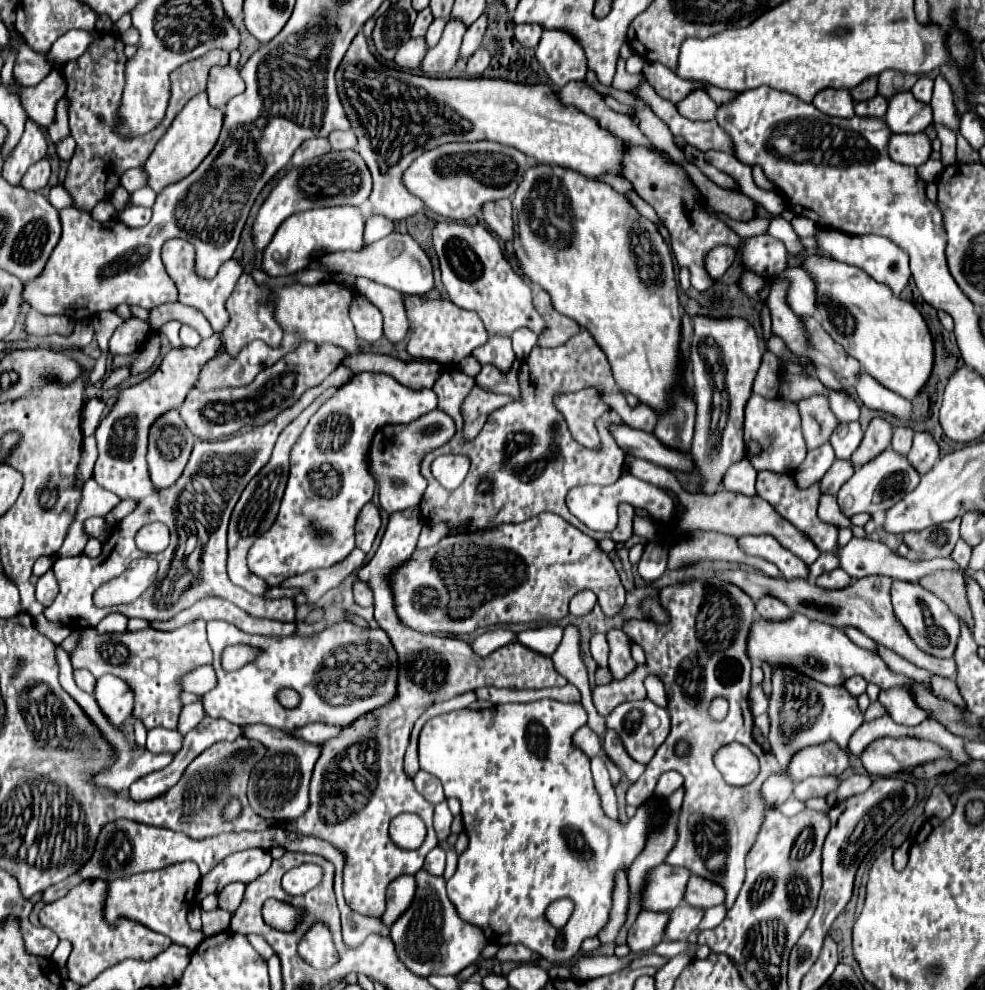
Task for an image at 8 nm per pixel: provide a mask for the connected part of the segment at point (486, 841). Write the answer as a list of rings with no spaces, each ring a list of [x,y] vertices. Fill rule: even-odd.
[[[537,700],[537,702],[521,703],[521,704],[503,704],[503,706],[491,706],[487,710],[455,710],[455,712],[447,712],[441,716],[431,718],[421,734],[419,734],[419,764],[425,772],[437,776],[443,784],[445,796],[455,796],[461,802],[461,816],[463,816],[463,824],[465,824],[465,832],[469,836],[469,846],[467,850],[459,856],[459,864],[457,864],[457,872],[453,874],[453,878],[447,882],[447,896],[453,902],[457,914],[469,922],[475,924],[483,930],[483,934],[487,936],[489,944],[495,946],[505,946],[509,944],[525,944],[527,948],[531,948],[533,952],[537,952],[539,956],[547,958],[553,964],[563,964],[567,960],[571,960],[585,938],[597,936],[597,932],[605,926],[609,910],[611,910],[611,892],[613,892],[613,874],[615,870],[623,870],[625,866],[631,866],[633,860],[637,858],[637,854],[643,850],[645,840],[649,838],[649,830],[647,824],[651,822],[653,814],[655,814],[655,802],[647,802],[643,806],[637,808],[637,814],[623,826],[621,822],[613,822],[609,820],[599,804],[599,796],[593,788],[593,780],[591,780],[591,770],[589,770],[589,758],[583,758],[583,752],[577,750],[571,742],[571,736],[587,724],[587,712],[581,704],[572,704],[565,702],[557,702],[557,700]],[[557,898],[571,898],[575,902],[575,910],[571,914],[571,918],[567,920],[567,924],[561,928],[565,946],[561,952],[555,952],[555,926],[551,926],[545,920],[545,910],[547,906],[557,900]]]

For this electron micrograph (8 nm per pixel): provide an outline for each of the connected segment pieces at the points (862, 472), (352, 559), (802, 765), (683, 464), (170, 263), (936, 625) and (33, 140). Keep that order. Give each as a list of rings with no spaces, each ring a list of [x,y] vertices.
[[[887,448],[877,458],[873,458],[871,462],[867,462],[865,466],[855,470],[855,474],[837,492],[837,502],[839,502],[841,512],[847,518],[851,518],[851,516],[855,516],[859,512],[875,514],[879,510],[889,510],[891,506],[895,506],[917,484],[919,484],[919,474],[909,464],[909,460],[905,456],[901,456],[901,454],[897,454],[895,450]]]
[[[355,548],[343,562],[323,568],[323,570],[311,570],[299,576],[291,576],[283,582],[287,588],[299,588],[307,596],[307,604],[315,606],[317,600],[331,588],[337,588],[353,570],[357,570],[365,560],[365,554],[361,554],[359,548]]]
[[[823,742],[797,750],[789,762],[789,774],[795,782],[809,776],[841,776],[849,766],[849,752],[835,742]]]
[[[625,422],[621,424],[609,424],[609,432],[613,434],[615,442],[627,452],[633,454],[637,458],[645,458],[657,466],[663,468],[671,468],[671,470],[683,470],[683,472],[691,472],[693,470],[693,460],[689,454],[671,450],[667,446],[663,446],[653,434],[643,432],[643,430],[635,430],[631,426],[627,426]]]
[[[175,238],[175,240],[169,240],[169,242],[163,246],[163,264],[165,264],[165,268],[167,268],[167,274],[171,276],[171,280],[175,282],[175,286],[177,286],[177,290],[179,290],[179,302],[201,310],[201,312],[205,314],[205,318],[211,322],[213,330],[215,330],[217,334],[221,334],[221,330],[225,328],[225,324],[227,324],[227,320],[229,320],[229,314],[227,314],[227,310],[225,310],[225,300],[231,296],[233,286],[235,286],[237,278],[241,276],[241,264],[239,264],[237,260],[227,260],[227,262],[219,268],[219,272],[217,272],[215,278],[203,280],[203,278],[199,278],[199,276],[195,274],[195,270],[193,270],[193,266],[195,266],[193,256],[195,256],[195,250],[193,250],[193,246],[191,246],[187,240]]]
[[[893,580],[891,602],[893,602],[895,618],[909,632],[911,640],[917,644],[919,650],[923,650],[931,656],[937,656],[937,658],[953,656],[957,640],[959,640],[959,620],[945,606],[945,602],[941,602],[935,594],[931,594],[917,582],[903,582],[903,580]]]
[[[27,120],[19,144],[13,148],[9,158],[5,158],[1,176],[9,184],[19,184],[27,168],[45,158],[45,154],[47,154],[47,138],[43,128],[37,126],[33,120]]]

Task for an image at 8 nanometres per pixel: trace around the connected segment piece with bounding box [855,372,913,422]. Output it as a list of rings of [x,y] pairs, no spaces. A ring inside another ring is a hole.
[[[861,372],[859,378],[855,380],[855,392],[857,392],[859,400],[871,410],[887,412],[887,414],[891,414],[903,422],[911,420],[911,416],[913,416],[913,406],[909,400],[887,390],[879,382],[873,382],[873,378],[865,372]]]

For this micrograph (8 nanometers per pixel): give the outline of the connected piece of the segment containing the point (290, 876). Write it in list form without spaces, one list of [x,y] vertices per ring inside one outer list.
[[[301,864],[283,876],[283,890],[289,896],[303,896],[307,890],[321,882],[323,870],[315,864]]]

